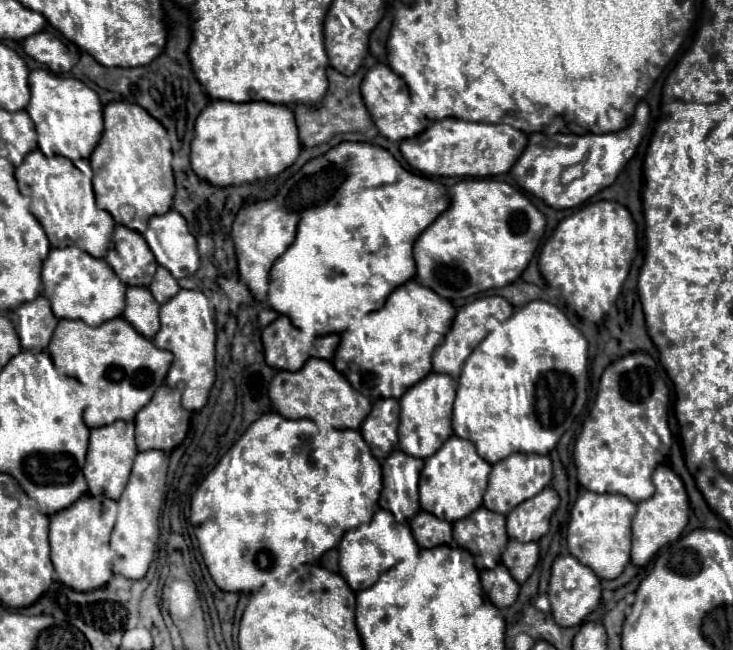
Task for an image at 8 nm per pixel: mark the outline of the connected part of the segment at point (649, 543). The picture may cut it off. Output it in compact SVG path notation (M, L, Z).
M659 465L653 471L653 485L655 485L655 493L637 505L637 513L631 525L633 527L633 547L631 547L630 558L631 563L639 567L649 565L651 559L657 555L657 551L665 543L679 539L679 535L683 533L687 525L687 517L689 517L689 499L687 499L683 481L669 465Z

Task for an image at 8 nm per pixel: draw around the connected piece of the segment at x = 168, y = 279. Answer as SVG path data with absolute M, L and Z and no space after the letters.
M157 267L157 273L149 285L149 291L153 293L153 297L159 303L167 303L171 297L175 297L179 293L179 285L173 279L173 275L169 275L169 271L165 271L165 267Z

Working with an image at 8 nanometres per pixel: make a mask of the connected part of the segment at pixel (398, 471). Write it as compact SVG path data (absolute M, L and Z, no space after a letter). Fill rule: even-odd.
M395 449L389 459L383 461L383 491L381 505L385 505L399 523L407 523L417 515L419 507L419 473L423 461Z

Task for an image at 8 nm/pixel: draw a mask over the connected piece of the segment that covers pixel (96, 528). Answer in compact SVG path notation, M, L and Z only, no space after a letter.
M83 495L57 515L49 518L50 559L56 578L75 591L93 591L103 587L113 577L113 553L109 535L117 517L117 501L105 497Z

